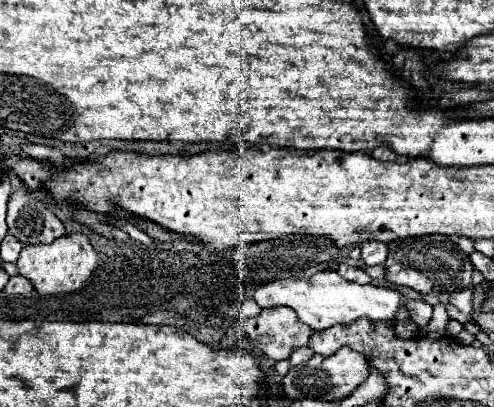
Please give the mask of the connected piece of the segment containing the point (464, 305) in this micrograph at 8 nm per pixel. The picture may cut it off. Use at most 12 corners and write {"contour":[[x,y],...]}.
{"contour":[[461,289],[451,295],[461,313],[471,313],[473,289]]}

